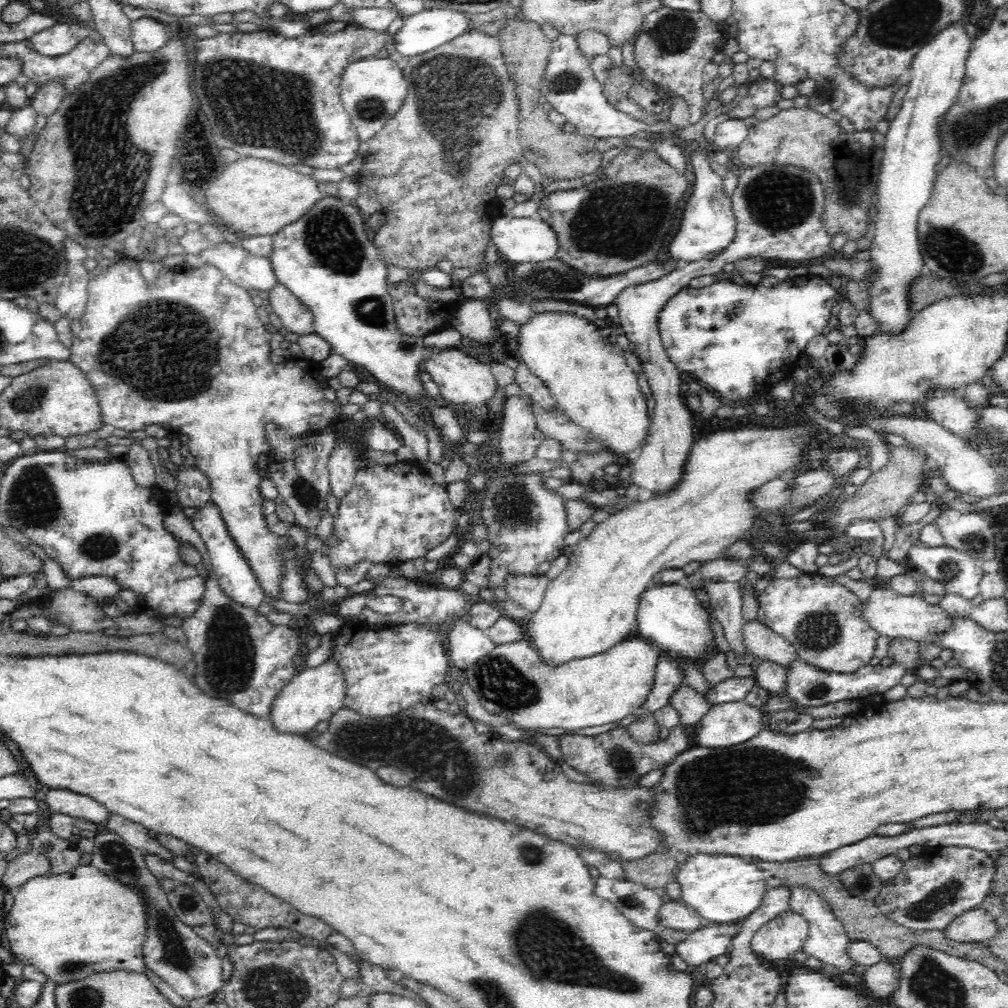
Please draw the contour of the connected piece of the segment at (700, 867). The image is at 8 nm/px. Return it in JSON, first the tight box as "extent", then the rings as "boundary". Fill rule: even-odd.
{"extent":[676,854,768,924],"boundary":[[[694,854],[676,872],[676,880],[682,884],[682,902],[696,908],[708,924],[730,924],[750,918],[762,906],[764,896],[768,894],[768,878],[768,872],[760,870],[756,864],[748,864],[736,854]]]}

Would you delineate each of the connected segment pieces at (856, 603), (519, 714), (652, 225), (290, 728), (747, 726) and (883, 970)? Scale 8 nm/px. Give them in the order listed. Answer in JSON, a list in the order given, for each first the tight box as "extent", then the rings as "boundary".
[{"extent":[758,574,876,674],"boundary":[[[802,574],[800,578],[772,578],[770,586],[758,594],[758,622],[796,646],[802,662],[824,672],[848,674],[874,658],[876,630],[860,618],[860,598],[832,578]]]},{"extent":[464,638,660,732],"boundary":[[[522,638],[494,646],[486,656],[468,666],[464,676],[480,696],[482,706],[490,714],[508,718],[512,726],[522,730],[564,728],[574,732],[578,728],[620,722],[630,714],[638,714],[640,706],[648,704],[658,686],[658,660],[660,648],[656,642],[630,638],[602,656],[552,668],[544,666],[534,648]]]},{"extent":[540,146,690,280],"boundary":[[[624,146],[612,162],[604,168],[604,174],[588,182],[586,186],[578,190],[566,190],[566,192],[554,192],[540,200],[540,218],[546,218],[550,226],[554,226],[560,250],[558,250],[558,262],[566,268],[592,278],[592,280],[608,280],[616,278],[620,274],[626,274],[630,270],[642,268],[646,264],[658,262],[658,254],[664,252],[666,246],[672,246],[672,224],[676,224],[676,214],[680,208],[680,200],[686,196],[686,190],[690,188],[688,176],[674,170],[660,154],[656,154],[652,148],[638,148],[638,146]]]},{"extent":[270,658,348,734],"boundary":[[[328,658],[326,662],[314,666],[314,668],[304,668],[300,674],[294,676],[292,682],[286,684],[278,700],[274,702],[274,710],[270,712],[270,720],[276,724],[278,730],[286,732],[296,732],[296,734],[306,734],[316,728],[318,722],[330,720],[340,708],[346,706],[346,692],[348,692],[348,682],[346,682],[346,670],[342,666],[342,660],[338,658]]]},{"extent":[692,702,768,748],"boundary":[[[726,702],[710,708],[700,722],[698,732],[692,734],[696,746],[702,748],[728,748],[750,742],[766,728],[768,714],[750,706],[748,702]]]},{"extent":[864,962,900,1000],"boundary":[[[878,962],[864,972],[864,982],[866,988],[870,988],[874,1000],[888,998],[888,996],[892,998],[892,994],[898,990],[900,984],[900,966]]]}]

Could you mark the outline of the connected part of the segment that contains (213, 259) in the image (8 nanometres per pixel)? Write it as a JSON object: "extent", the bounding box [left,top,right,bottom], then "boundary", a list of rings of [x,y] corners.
{"extent":[186,244,278,292],"boundary":[[[216,244],[204,250],[200,256],[186,256],[186,262],[196,268],[212,266],[222,276],[230,278],[234,284],[250,290],[250,292],[268,292],[274,282],[278,282],[272,260],[254,258],[244,246],[234,244]]]}

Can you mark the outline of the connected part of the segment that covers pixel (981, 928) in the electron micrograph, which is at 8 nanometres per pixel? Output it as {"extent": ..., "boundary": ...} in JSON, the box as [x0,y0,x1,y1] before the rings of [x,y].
{"extent":[946,908,1000,944],"boundary":[[[972,908],[966,910],[964,914],[960,914],[958,918],[954,918],[954,922],[946,928],[946,936],[952,942],[972,942],[972,944],[984,944],[986,940],[994,938],[1000,932],[1000,924],[996,922],[996,918],[980,908]]]}

